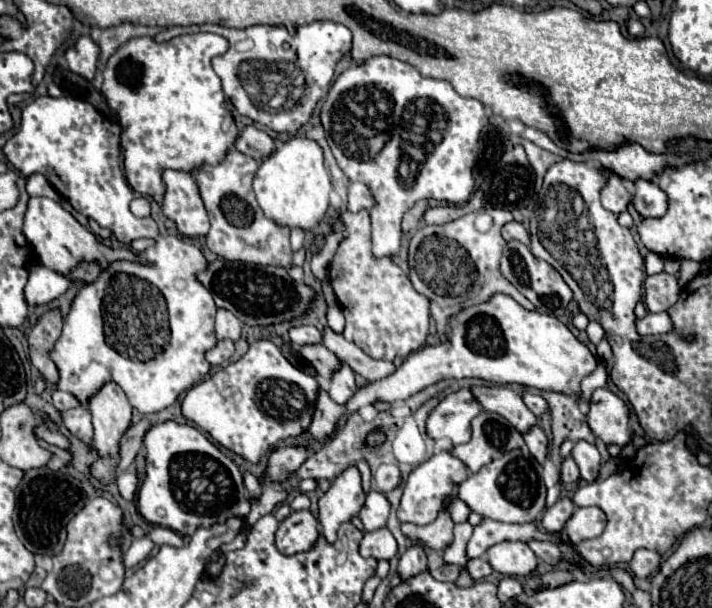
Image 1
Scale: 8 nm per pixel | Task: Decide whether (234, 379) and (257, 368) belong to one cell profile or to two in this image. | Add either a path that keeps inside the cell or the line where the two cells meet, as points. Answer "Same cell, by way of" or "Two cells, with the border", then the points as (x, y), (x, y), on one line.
Same cell, by way of (240, 383)

